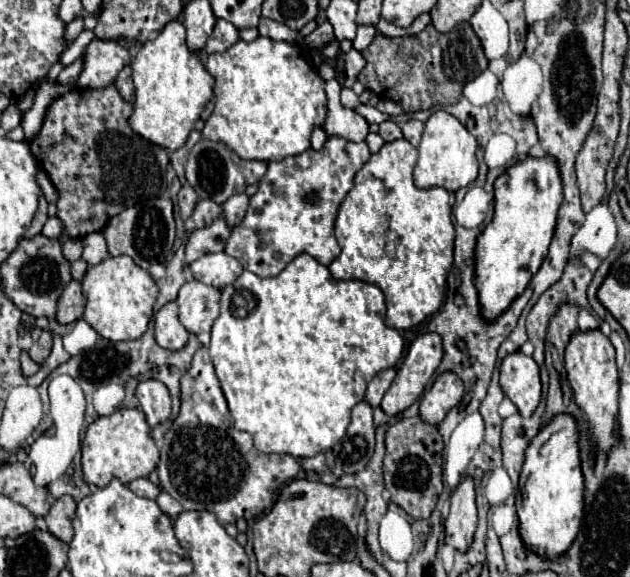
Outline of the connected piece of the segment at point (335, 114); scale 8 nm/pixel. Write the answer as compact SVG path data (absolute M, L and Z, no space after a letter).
M329 79L327 81L327 119L325 119L325 133L327 137L341 137L347 141L365 141L367 133L369 133L369 123L353 109L345 109L339 103L339 91L341 85L337 83L337 79Z

